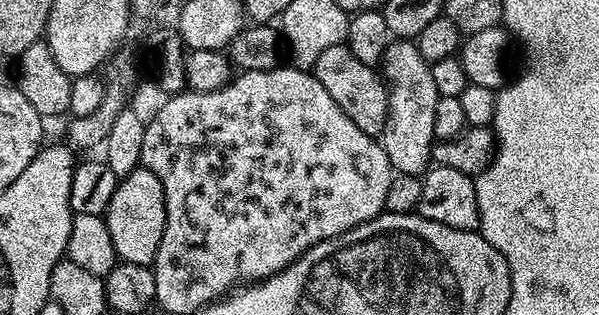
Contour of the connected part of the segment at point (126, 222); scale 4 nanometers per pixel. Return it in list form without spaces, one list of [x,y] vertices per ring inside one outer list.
[[[141,166],[123,176],[114,189],[114,197],[110,197],[106,218],[117,260],[152,267],[156,262],[158,245],[162,245],[162,233],[166,229],[166,201],[162,181],[158,181],[150,169]]]

